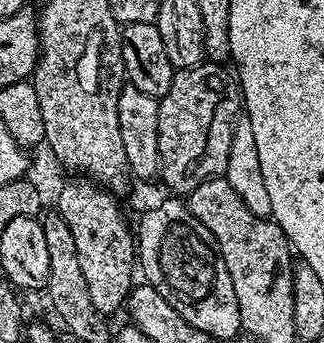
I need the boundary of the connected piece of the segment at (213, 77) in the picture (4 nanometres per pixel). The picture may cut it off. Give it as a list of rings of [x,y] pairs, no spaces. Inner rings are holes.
[[[203,63],[192,67],[191,69],[179,69],[175,72],[172,79],[172,87],[168,87],[168,91],[158,103],[158,142],[160,143],[160,163],[162,164],[160,170],[160,181],[163,181],[168,188],[171,189],[171,194],[174,195],[188,195],[196,187],[200,187],[200,183],[204,183],[210,177],[221,177],[225,174],[228,167],[228,150],[232,147],[232,131],[235,123],[238,122],[240,110],[243,108],[244,102],[240,92],[240,86],[233,76],[230,77],[225,73],[223,66],[218,63]]]

